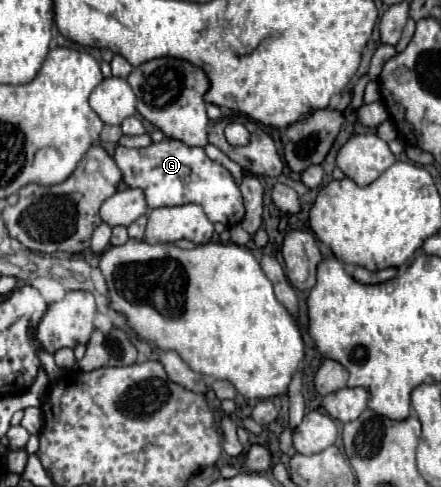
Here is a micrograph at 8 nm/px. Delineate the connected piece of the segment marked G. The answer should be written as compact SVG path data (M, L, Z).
M164 138L158 144L150 144L146 148L124 148L124 146L116 146L114 148L114 162L118 164L118 168L122 170L122 180L128 188L140 188L144 192L148 210L160 208L160 206L182 206L182 204L198 204L202 206L202 210L206 212L206 216L212 222L222 222L226 226L234 226L244 218L244 204L242 204L242 194L240 188L236 186L234 178L230 176L230 172L212 162L206 154L204 148L192 148L186 146L180 140L174 138Z

